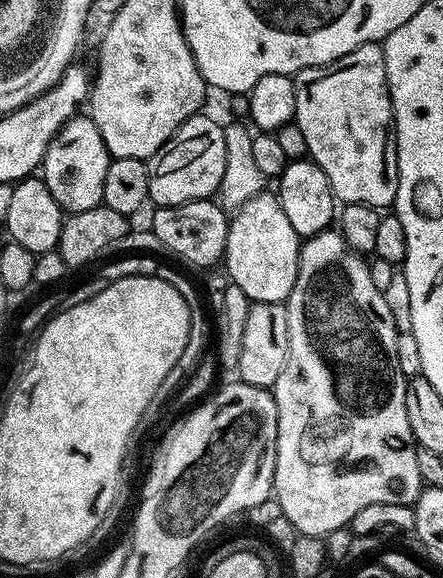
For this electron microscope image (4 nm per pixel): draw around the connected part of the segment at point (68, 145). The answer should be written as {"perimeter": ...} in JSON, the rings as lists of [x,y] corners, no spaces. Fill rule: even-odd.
{"perimeter":[[[80,114],[63,125],[53,138],[41,165],[41,179],[49,186],[49,194],[57,198],[64,213],[93,210],[103,204],[105,170],[109,170],[112,159],[101,138],[101,130],[97,130],[90,115]]]}

